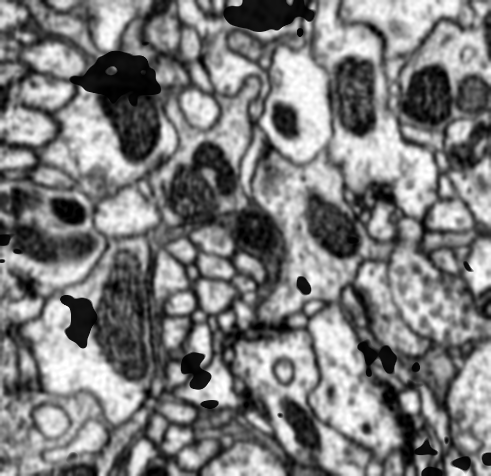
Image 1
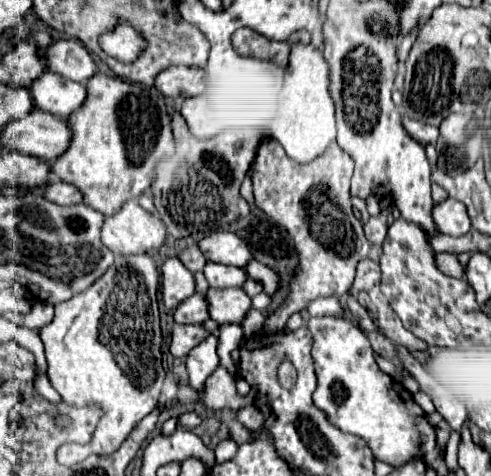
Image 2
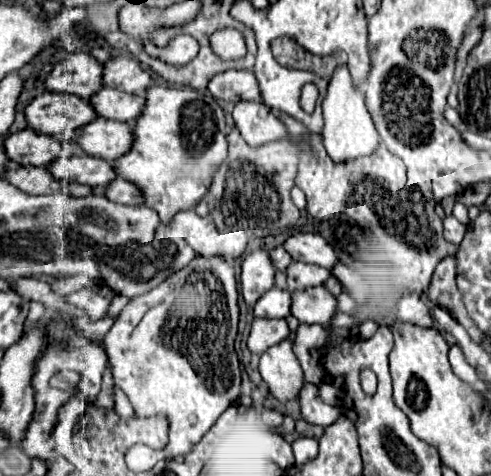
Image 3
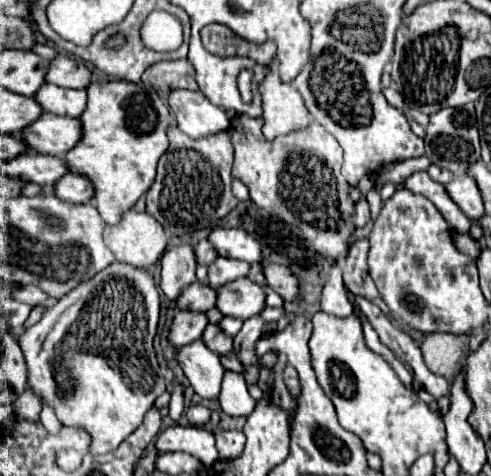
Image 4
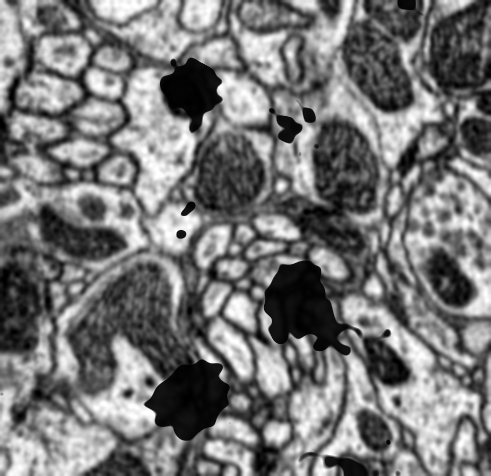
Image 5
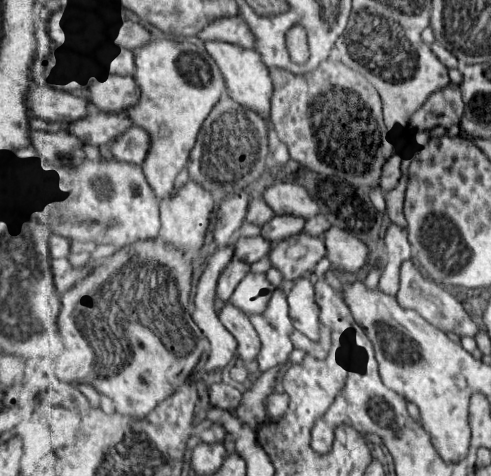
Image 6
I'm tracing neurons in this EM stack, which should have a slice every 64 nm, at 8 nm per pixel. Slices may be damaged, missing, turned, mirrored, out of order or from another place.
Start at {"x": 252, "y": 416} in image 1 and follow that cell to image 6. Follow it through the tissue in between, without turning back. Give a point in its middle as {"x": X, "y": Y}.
{"x": 274, "y": 328}

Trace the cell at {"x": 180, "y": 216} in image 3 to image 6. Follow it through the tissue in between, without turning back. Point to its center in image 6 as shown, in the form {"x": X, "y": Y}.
{"x": 185, "y": 219}

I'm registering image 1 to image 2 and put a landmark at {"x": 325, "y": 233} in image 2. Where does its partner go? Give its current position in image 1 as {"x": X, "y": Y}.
{"x": 324, "y": 229}

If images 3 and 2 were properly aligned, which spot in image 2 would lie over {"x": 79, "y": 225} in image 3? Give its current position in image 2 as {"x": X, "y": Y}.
{"x": 30, "y": 228}

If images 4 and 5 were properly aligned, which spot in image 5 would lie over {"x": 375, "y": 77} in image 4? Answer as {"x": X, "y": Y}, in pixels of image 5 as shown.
{"x": 408, "y": 57}

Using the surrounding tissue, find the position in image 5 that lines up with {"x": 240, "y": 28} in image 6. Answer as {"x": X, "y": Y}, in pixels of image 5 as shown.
{"x": 238, "y": 48}

